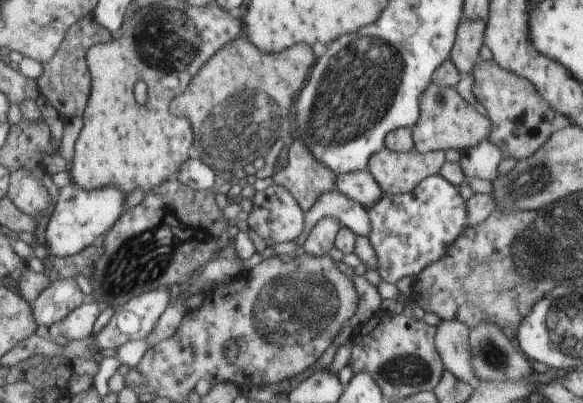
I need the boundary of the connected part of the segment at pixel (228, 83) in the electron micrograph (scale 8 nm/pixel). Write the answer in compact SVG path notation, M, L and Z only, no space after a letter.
M242 38L224 45L203 65L198 75L188 84L188 89L172 103L172 113L188 118L195 128L196 139L199 140L196 156L214 166L215 170L232 170L265 155L273 143L282 137L280 129L288 125L288 117L296 113L296 101L300 97L300 91L312 77L312 69L318 59L320 57L316 57L316 49L312 49L312 45L294 45L284 53L268 55L260 53L252 42Z

